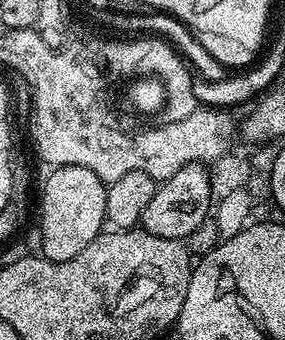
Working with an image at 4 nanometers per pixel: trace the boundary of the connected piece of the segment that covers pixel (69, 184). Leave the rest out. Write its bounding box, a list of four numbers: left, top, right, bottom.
[41,166,106,262]

